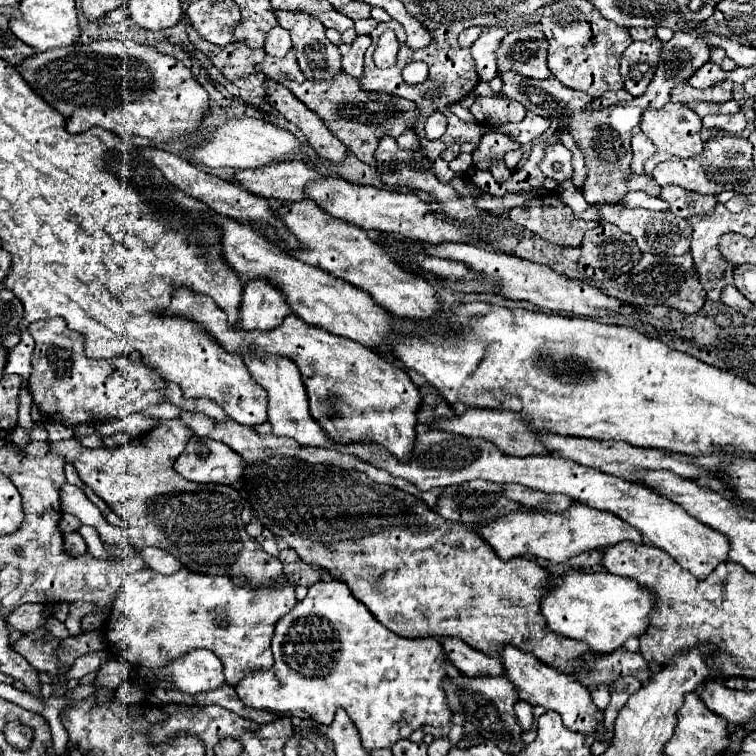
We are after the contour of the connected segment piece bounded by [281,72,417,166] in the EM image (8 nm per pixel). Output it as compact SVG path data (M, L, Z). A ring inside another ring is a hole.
M341 72L339 78L333 78L329 82L305 80L299 84L293 80L285 80L281 84L289 88L293 96L299 98L309 110L313 110L325 122L329 132L333 132L333 136L337 136L361 162L371 164L371 166L375 164L373 152L383 136L397 138L407 128L415 126L417 106L413 102L409 100L405 102L403 98L397 98L391 94L377 94L377 92L361 90L357 80L345 72Z

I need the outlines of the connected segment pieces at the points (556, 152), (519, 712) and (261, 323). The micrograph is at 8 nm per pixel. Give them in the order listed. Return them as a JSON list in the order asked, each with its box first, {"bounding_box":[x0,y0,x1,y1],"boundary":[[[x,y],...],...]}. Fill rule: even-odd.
[{"bounding_box":[539,142,573,182],"boundary":[[[561,142],[549,144],[545,146],[545,156],[539,162],[539,168],[547,178],[555,178],[557,182],[563,182],[573,174],[571,152]]]},{"bounding_box":[515,700,535,732],"boundary":[[[519,700],[519,702],[515,704],[515,718],[517,718],[517,722],[521,724],[523,732],[531,730],[531,726],[533,726],[533,722],[535,722],[535,718],[533,718],[533,706],[531,706],[529,702]]]},{"bounding_box":[241,280,291,330],"boundary":[[[263,280],[245,286],[241,304],[241,326],[245,330],[271,330],[279,326],[287,314],[291,314],[291,308],[277,288]]]}]

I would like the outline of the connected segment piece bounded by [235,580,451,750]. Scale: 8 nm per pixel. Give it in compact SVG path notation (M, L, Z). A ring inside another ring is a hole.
M331 580L331 582L317 582L309 588L309 594L305 600L297 602L293 606L293 610L289 614L285 614L277 626L275 626L275 634L273 634L273 642L271 642L271 648L273 648L273 658L275 658L275 664L261 672L251 672L245 676L245 680L241 680L235 690L237 690L237 696L241 698L241 702L249 708L255 708L255 710L267 710L267 712L273 712L273 714L279 714L279 716L299 716L299 718L315 718L315 722L319 724L331 724L333 722L333 716L335 716L335 710L341 706L347 710L349 718L355 722L357 730L359 730L359 736L361 736L361 742L363 742L363 748L365 750L375 750L375 748L391 748L397 740L401 738L409 738L409 734L425 724L429 726L447 726L449 720L451 720L451 712L449 712L449 706L447 706L447 700L445 700L445 692L441 690L441 680L445 678L445 654L443 654L443 648L439 644L439 638L405 638L405 636L399 636L399 634L393 634L389 628L385 628L381 622L377 622L373 618L373 614L351 594L351 590L339 582L339 580Z

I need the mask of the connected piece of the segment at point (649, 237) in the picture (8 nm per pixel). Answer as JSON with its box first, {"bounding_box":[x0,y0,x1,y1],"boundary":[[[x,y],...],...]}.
{"bounding_box":[603,206,691,256],"boundary":[[[603,206],[603,220],[615,224],[619,230],[633,236],[641,252],[651,252],[657,256],[683,256],[689,252],[691,242],[691,226],[687,220],[673,216],[671,212],[651,212],[643,208],[621,208],[621,206]]]}

